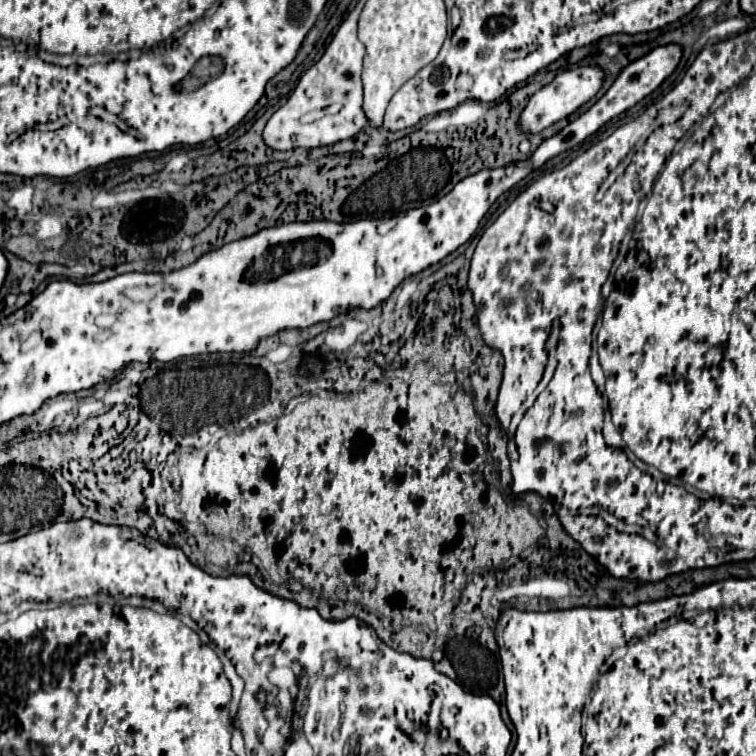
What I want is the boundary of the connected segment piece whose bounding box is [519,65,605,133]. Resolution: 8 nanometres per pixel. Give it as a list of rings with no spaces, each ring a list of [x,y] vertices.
[[[585,65],[585,67],[577,67],[577,69],[567,69],[557,73],[557,77],[545,85],[543,89],[539,89],[527,103],[527,107],[521,113],[521,131],[525,133],[539,133],[545,127],[553,125],[559,119],[565,119],[567,115],[575,113],[581,105],[585,105],[589,99],[593,99],[597,95],[597,91],[601,89],[605,81],[605,71],[601,65]]]

